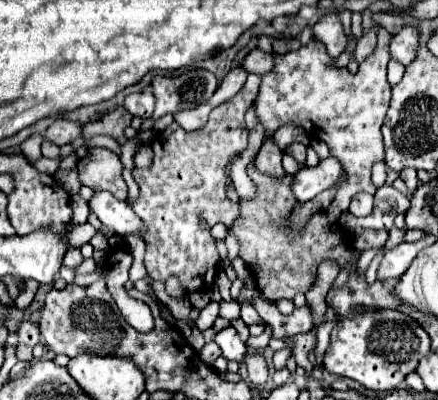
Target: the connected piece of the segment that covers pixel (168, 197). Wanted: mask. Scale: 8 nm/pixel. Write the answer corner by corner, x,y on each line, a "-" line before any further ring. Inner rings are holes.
250,73
246,85
232,99
212,109
208,123
198,131
184,131
178,123
166,127
158,133
162,155
154,155
148,169
134,171
140,195
134,201
128,201
128,205
144,225
144,267
150,277
160,281
176,275
188,295
212,287
220,261
216,243
210,237
212,225
202,221
218,221
232,226
238,215
238,203
232,203
226,197
226,165
248,145
244,113
254,103
258,87
260,77

